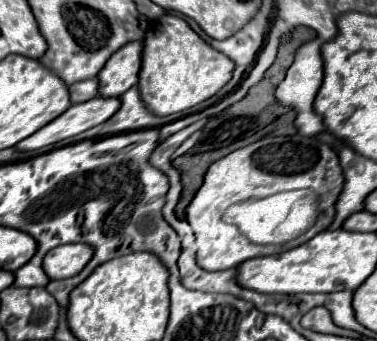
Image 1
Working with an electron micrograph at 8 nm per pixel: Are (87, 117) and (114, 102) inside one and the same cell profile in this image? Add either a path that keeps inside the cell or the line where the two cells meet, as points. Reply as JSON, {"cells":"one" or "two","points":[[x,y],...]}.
{"cells":"one","points":[[96,114]]}

